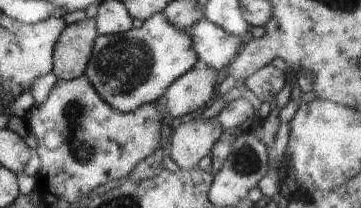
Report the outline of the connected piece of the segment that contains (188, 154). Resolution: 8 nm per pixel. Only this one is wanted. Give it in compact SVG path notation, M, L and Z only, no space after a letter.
M196 117L191 121L185 121L181 125L174 125L172 135L169 139L171 141L171 159L182 169L193 169L198 167L199 161L212 152L212 148L222 136L222 127L219 125L217 118L201 119Z

